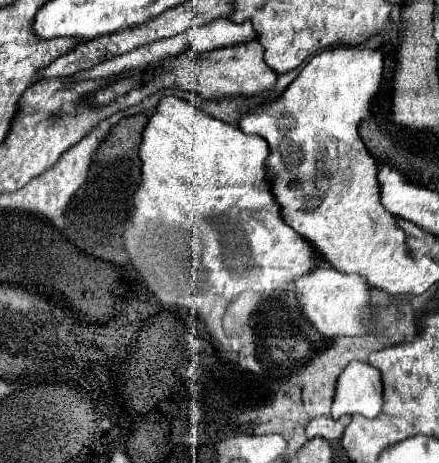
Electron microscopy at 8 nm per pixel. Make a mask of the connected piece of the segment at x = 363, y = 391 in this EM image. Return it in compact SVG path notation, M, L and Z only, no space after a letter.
M352 361L338 377L336 397L332 403L332 417L342 415L364 415L376 417L382 411L384 385L380 371L368 363Z

